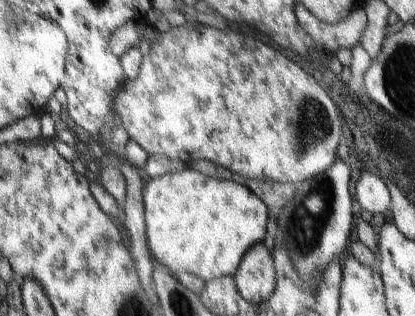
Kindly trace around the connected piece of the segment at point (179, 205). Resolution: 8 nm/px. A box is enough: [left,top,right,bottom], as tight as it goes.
[145,168,268,282]

